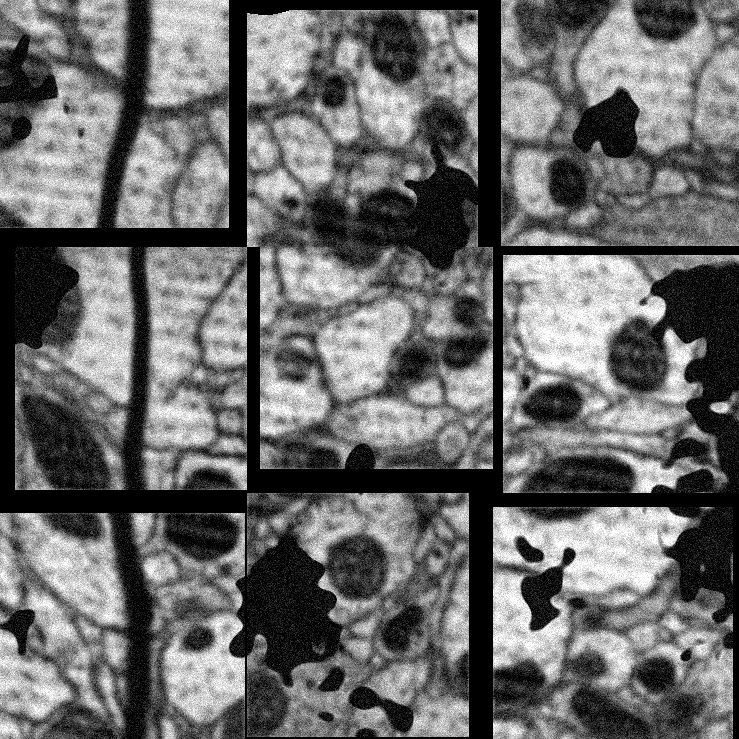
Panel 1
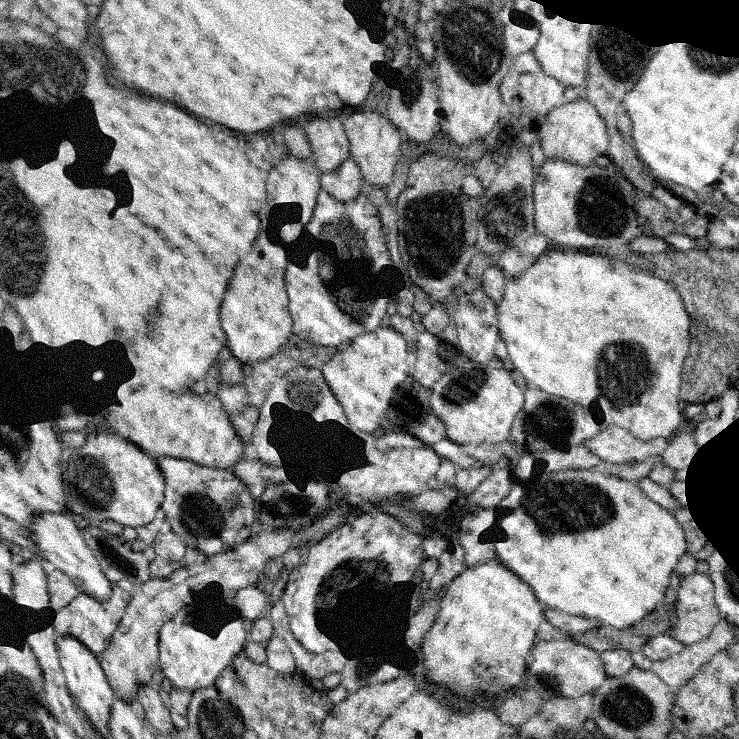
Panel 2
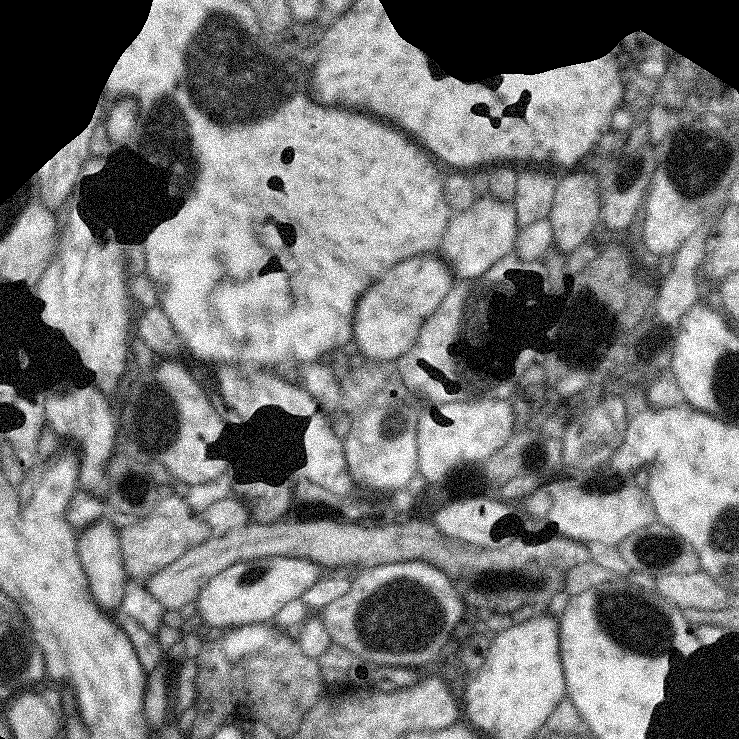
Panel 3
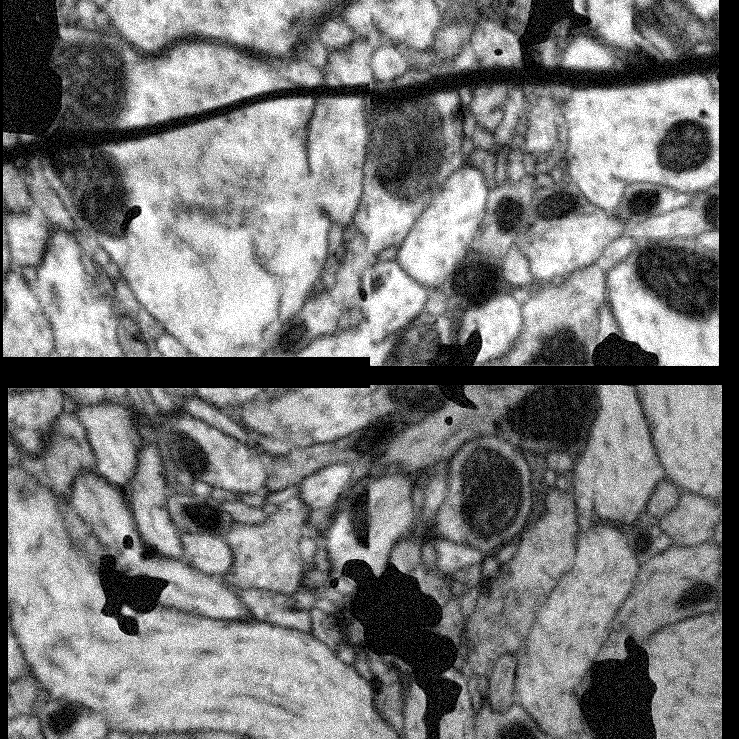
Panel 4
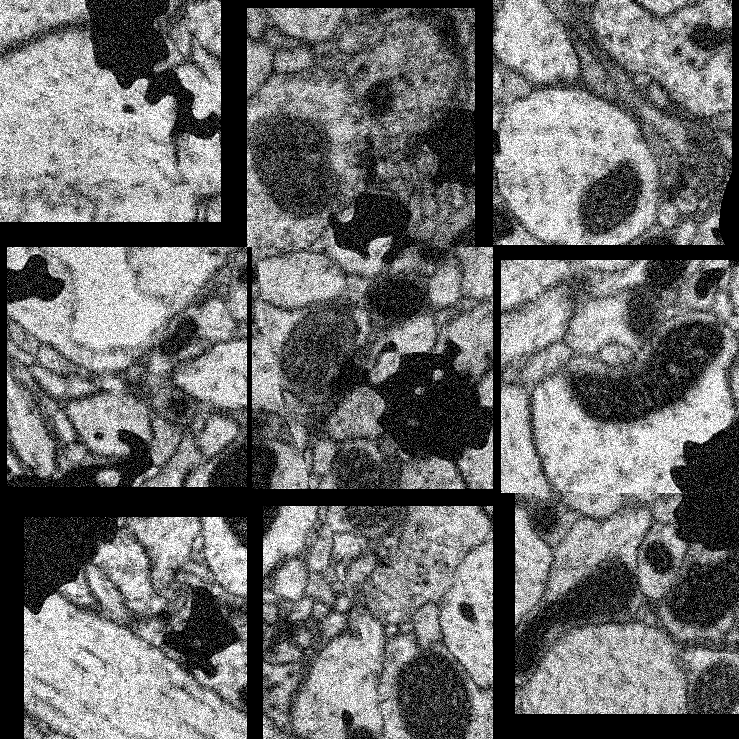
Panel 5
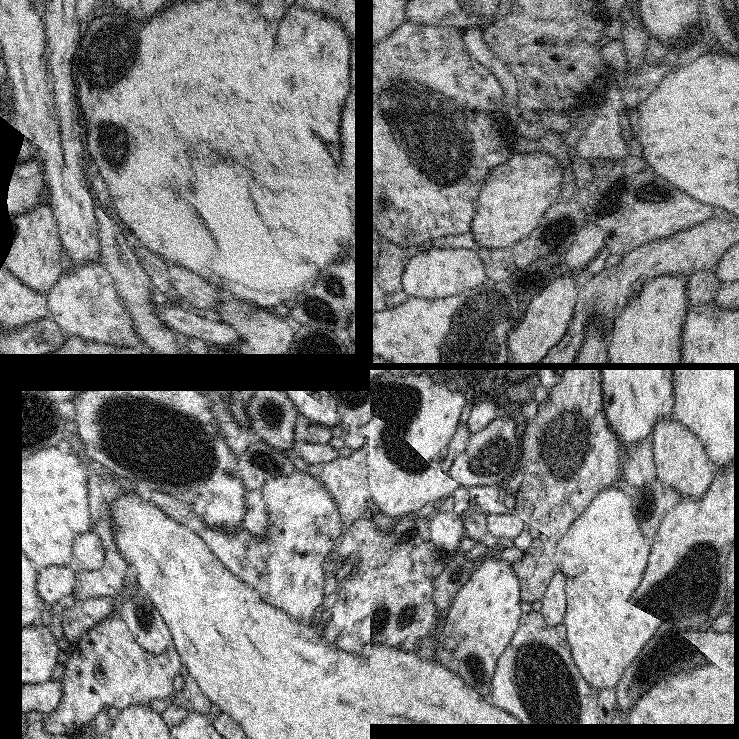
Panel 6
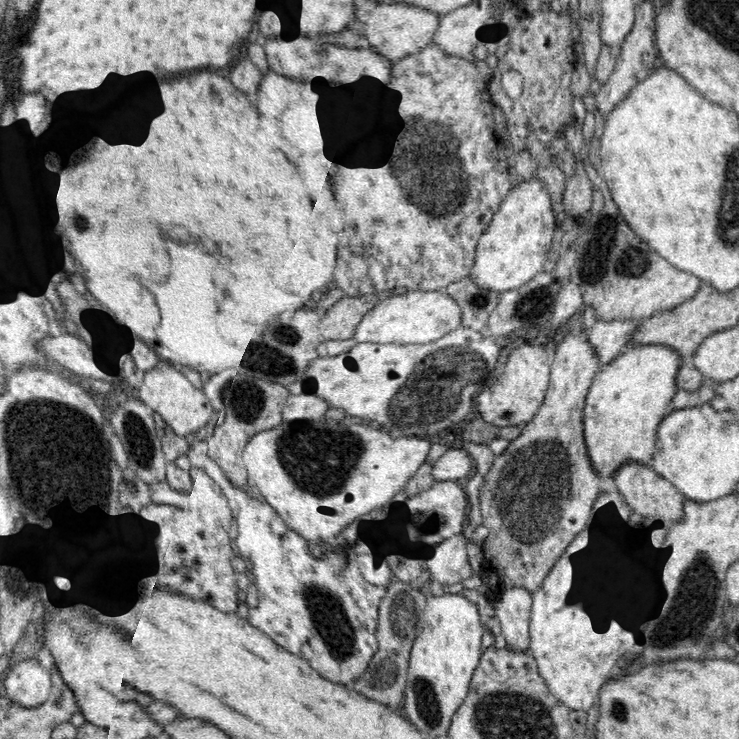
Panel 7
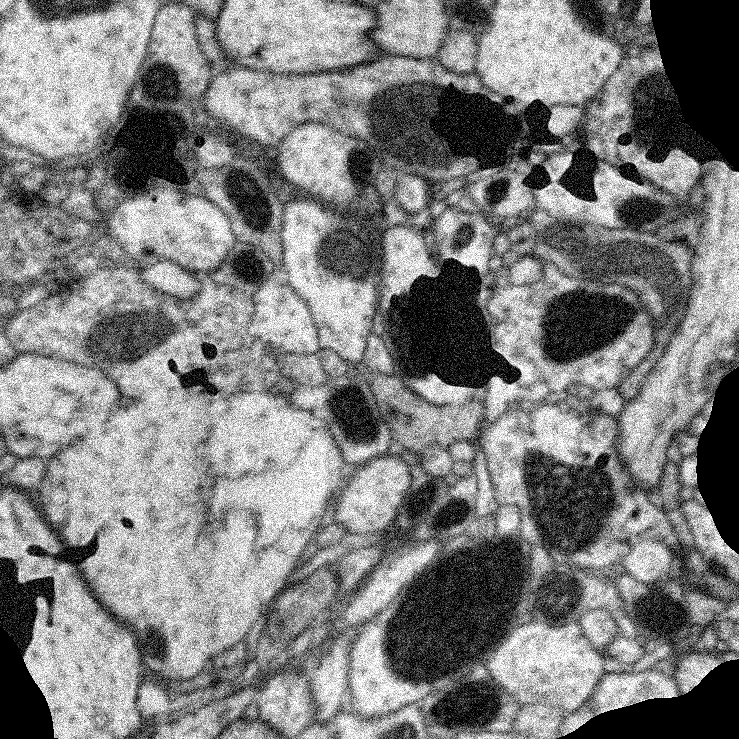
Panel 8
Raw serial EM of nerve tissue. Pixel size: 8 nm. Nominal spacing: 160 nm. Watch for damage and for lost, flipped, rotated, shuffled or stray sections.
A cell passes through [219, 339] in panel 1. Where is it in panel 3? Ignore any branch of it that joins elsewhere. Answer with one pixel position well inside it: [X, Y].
[388, 324]

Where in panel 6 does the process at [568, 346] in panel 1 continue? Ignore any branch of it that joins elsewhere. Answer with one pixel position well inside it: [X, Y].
[736, 143]

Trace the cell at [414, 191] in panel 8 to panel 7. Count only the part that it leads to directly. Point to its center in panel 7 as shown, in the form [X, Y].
[456, 465]

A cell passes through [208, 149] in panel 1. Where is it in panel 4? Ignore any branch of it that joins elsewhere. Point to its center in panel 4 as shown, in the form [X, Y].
[367, 76]

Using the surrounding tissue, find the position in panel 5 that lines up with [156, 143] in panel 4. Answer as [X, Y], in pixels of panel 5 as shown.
[0, 161]

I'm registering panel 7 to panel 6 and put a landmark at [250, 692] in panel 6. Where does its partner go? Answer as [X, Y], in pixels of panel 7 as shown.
[171, 675]

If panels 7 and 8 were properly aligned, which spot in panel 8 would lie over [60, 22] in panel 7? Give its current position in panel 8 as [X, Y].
[56, 686]

